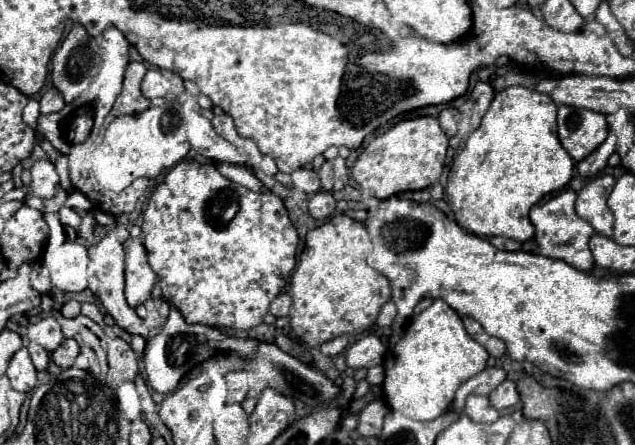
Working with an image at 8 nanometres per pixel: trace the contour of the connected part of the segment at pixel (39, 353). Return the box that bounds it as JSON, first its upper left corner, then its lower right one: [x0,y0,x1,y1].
[27,343,49,371]

